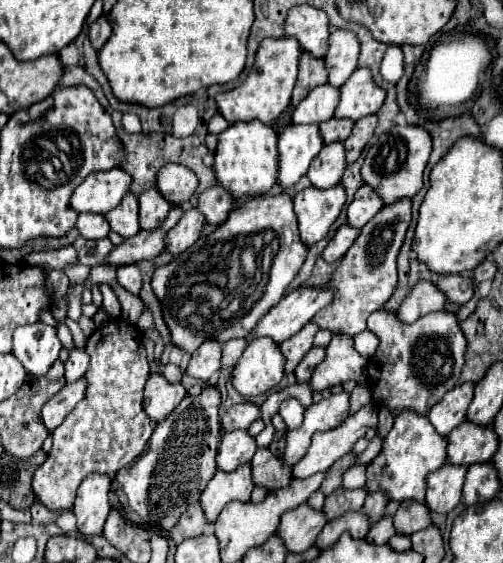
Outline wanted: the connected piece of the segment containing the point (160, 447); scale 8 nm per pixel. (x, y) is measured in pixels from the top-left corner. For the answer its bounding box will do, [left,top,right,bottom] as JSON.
[113,385,221,531]

